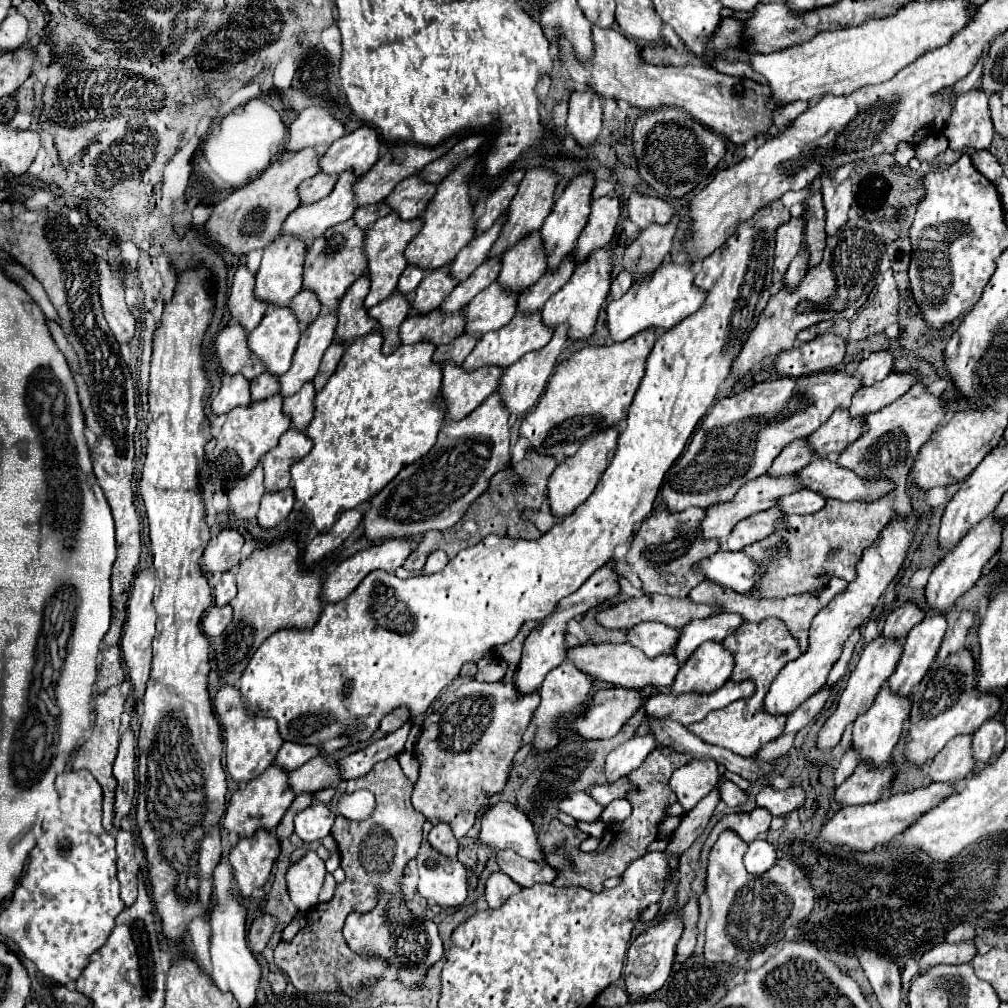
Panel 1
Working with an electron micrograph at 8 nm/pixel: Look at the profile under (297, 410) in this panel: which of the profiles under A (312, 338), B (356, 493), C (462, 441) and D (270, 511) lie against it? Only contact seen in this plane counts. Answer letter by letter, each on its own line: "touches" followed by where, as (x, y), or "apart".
A: touches (298, 390)
B: touches (313, 412)
C: apart
D: apart

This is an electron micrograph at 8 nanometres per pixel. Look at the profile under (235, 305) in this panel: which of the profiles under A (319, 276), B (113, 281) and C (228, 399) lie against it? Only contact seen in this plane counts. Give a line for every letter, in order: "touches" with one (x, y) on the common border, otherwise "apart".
A: apart
B: apart
C: apart

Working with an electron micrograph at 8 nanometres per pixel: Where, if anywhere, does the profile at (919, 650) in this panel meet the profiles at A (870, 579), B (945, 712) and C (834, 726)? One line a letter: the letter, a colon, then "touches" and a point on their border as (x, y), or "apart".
A: apart
B: touches (922, 677)
C: touches (897, 662)

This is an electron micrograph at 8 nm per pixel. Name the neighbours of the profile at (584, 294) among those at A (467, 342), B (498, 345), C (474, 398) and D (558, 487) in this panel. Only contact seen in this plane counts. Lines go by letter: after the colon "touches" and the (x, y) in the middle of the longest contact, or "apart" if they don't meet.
A: apart
B: touches (544, 321)
C: apart
D: apart

